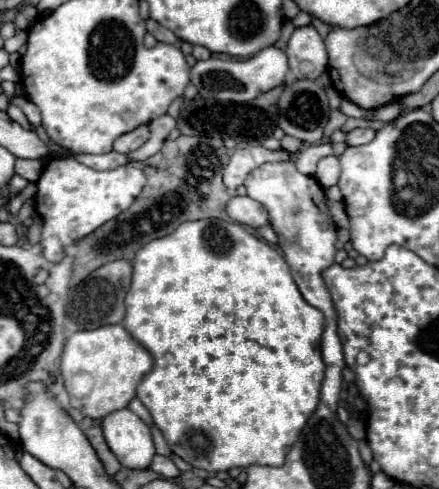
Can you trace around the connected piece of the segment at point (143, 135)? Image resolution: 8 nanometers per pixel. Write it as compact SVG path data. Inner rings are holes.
M148 125L138 127L136 131L130 131L128 135L120 135L120 137L114 141L114 151L118 151L118 153L134 151L134 149L142 147L142 145L148 141L148 135L150 135Z

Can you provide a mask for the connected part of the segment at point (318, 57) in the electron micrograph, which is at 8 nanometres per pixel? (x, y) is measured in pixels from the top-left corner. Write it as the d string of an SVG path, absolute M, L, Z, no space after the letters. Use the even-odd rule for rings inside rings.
M310 25L298 27L286 47L290 71L296 79L316 81L328 67L328 55L322 37Z

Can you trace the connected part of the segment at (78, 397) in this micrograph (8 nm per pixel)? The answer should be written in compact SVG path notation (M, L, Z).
M106 325L92 331L72 333L66 341L60 365L70 405L90 419L104 419L112 411L128 407L128 403L136 397L140 379L150 369L152 355L136 343L122 325Z

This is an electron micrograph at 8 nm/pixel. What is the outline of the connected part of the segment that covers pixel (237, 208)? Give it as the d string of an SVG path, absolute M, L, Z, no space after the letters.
M232 197L228 201L226 211L234 221L238 221L242 225L248 225L248 227L254 227L254 229L270 225L268 211L250 197Z

